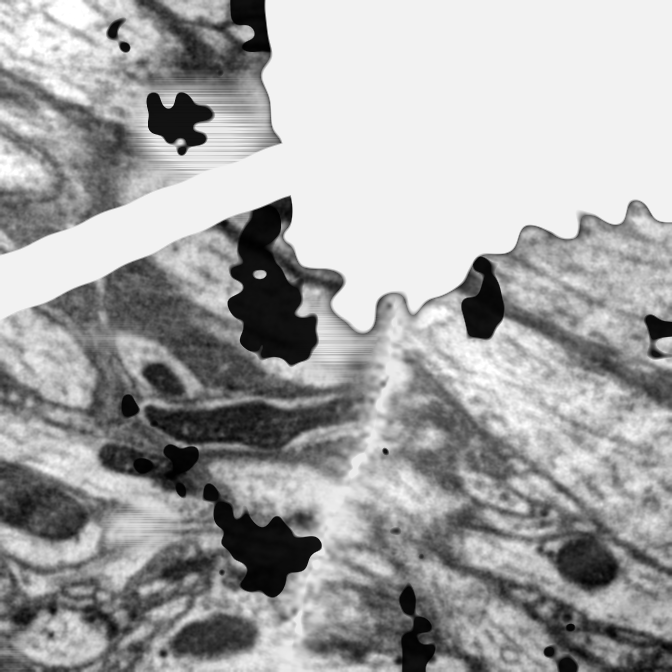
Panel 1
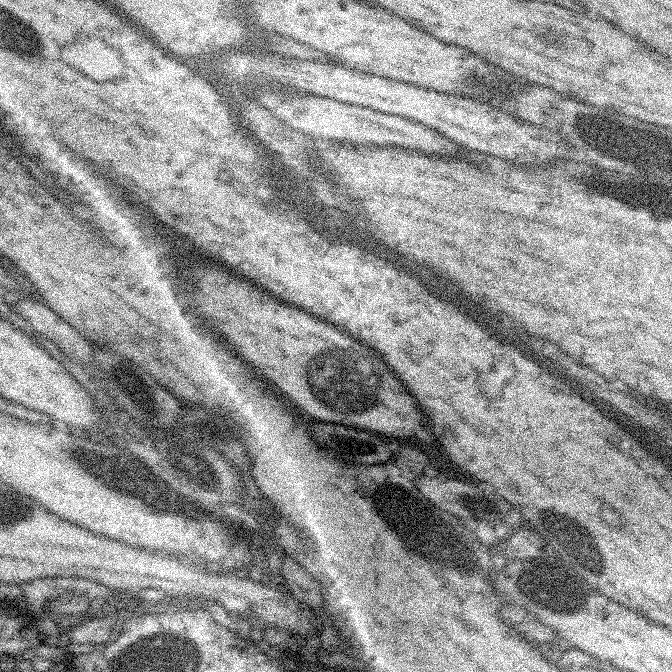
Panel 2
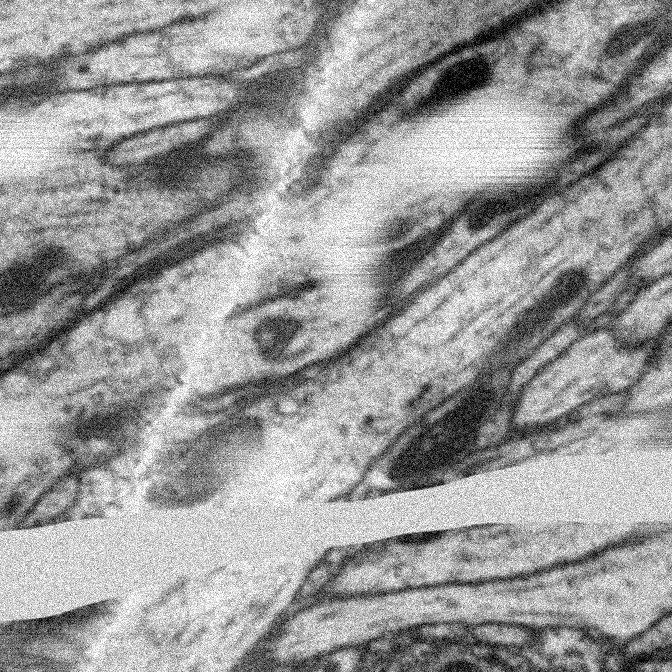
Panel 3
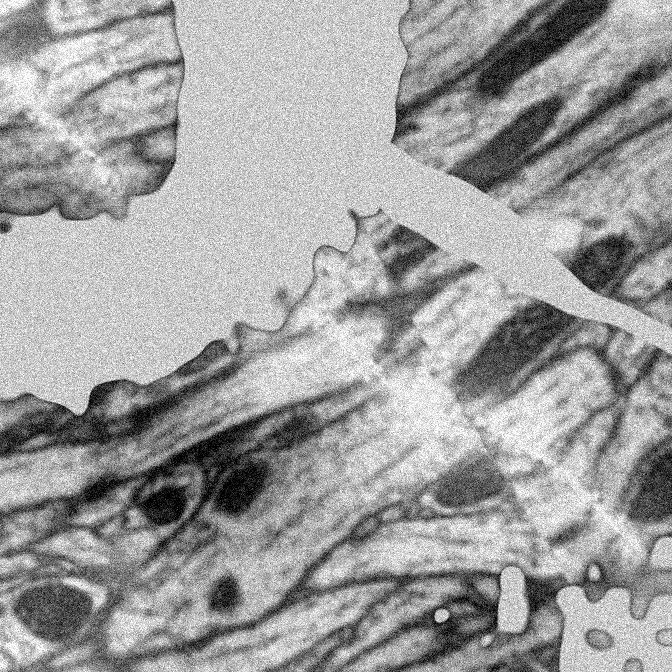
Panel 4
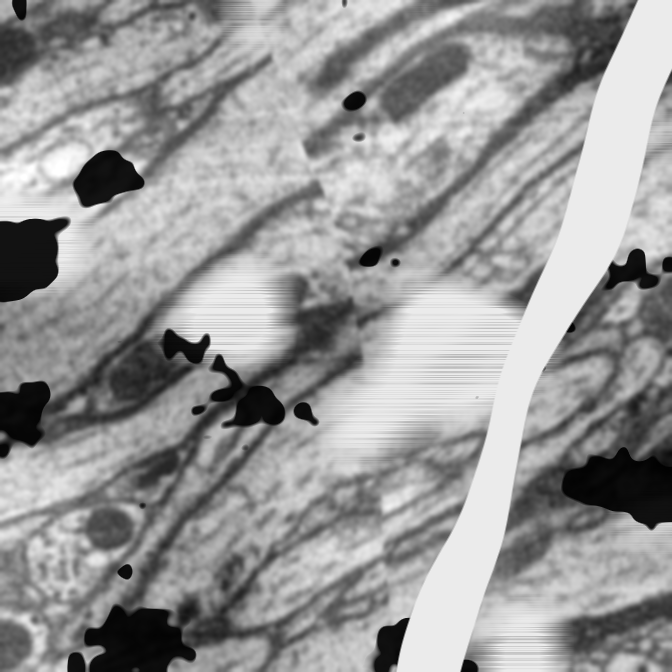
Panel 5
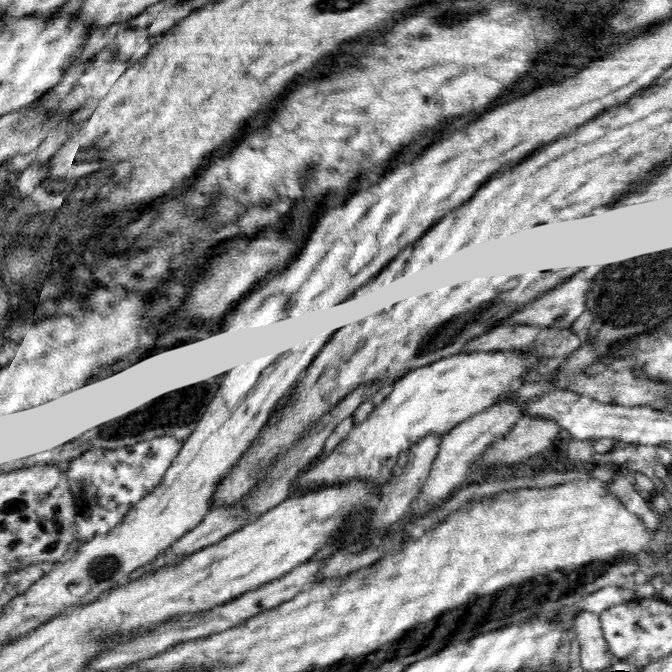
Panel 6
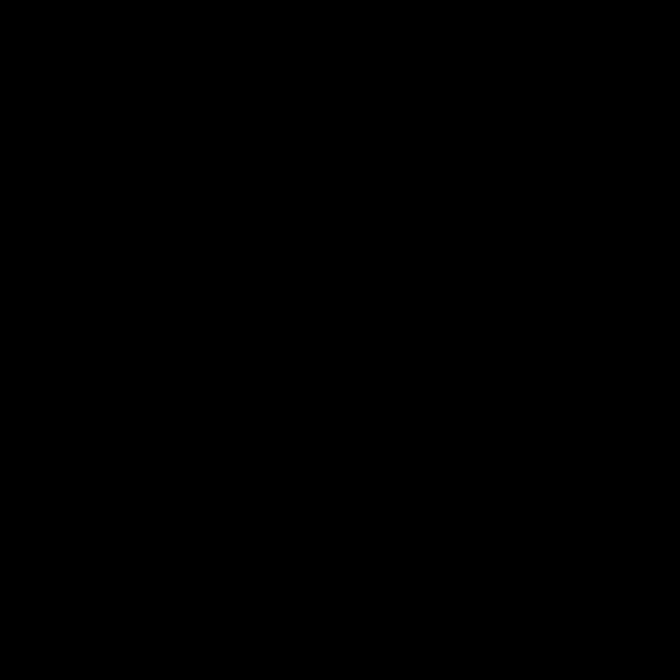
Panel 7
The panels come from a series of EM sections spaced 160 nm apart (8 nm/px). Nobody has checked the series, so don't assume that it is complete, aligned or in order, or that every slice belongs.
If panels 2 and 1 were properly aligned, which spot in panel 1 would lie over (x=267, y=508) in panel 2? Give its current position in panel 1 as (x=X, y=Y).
(x=306, y=491)

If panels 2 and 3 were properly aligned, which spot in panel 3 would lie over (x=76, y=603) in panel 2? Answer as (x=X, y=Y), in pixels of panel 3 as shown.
(x=550, y=647)

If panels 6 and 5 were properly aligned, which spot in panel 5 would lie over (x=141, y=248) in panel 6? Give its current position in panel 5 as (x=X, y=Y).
(x=130, y=386)

